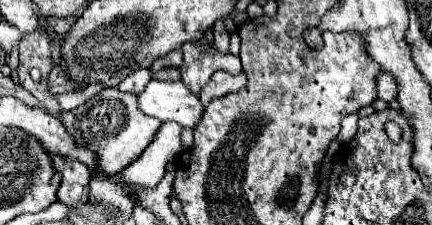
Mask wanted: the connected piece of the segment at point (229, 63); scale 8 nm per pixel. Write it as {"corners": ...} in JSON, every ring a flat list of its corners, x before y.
{"corners":[[186,42,182,46,182,66,180,66,180,76,182,82,194,92,200,94,202,86,210,80,210,76,216,70,224,70,230,74,238,74,242,70,240,58,234,54,222,54,216,50,214,44,210,46,196,46,194,42]]}

